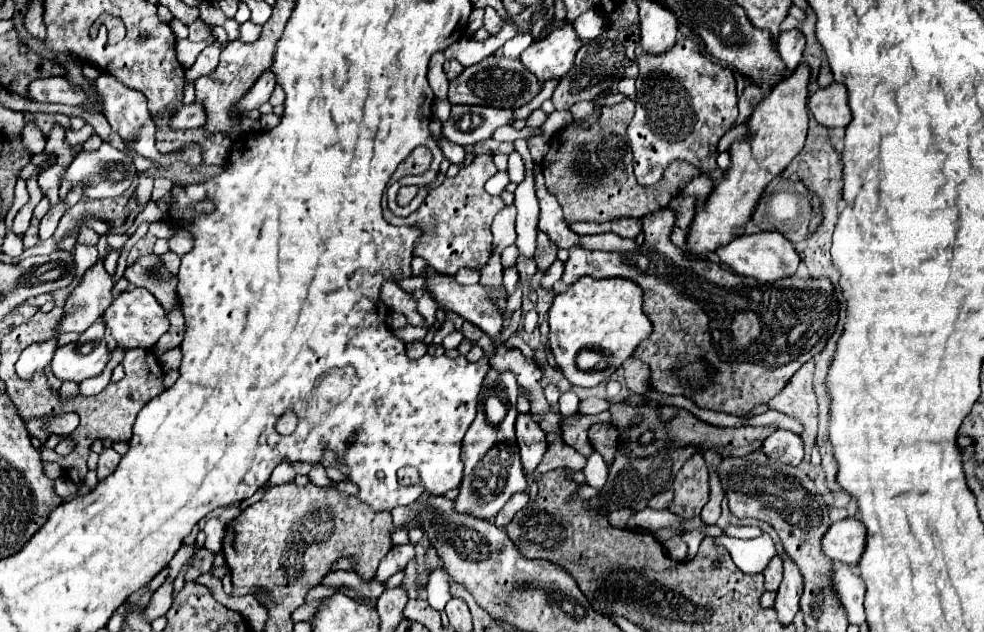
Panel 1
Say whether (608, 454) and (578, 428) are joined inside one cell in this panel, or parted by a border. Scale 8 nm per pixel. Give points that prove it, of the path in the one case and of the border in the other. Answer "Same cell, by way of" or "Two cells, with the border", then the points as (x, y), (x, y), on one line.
Two cells, with the border (593, 448), (593, 445), (590, 443), (588, 437), (588, 431), (590, 430), (590, 427), (592, 425), (595, 425), (596, 423), (610, 423)

